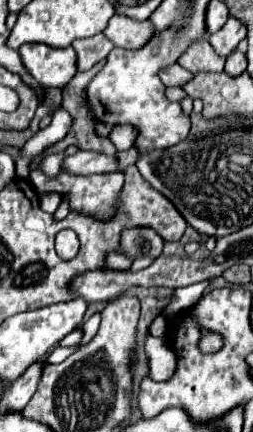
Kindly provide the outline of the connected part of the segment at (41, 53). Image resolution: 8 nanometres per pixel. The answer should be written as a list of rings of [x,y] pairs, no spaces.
[[[23,44],[19,48],[25,70],[43,88],[63,88],[75,76],[75,50],[47,44]]]

